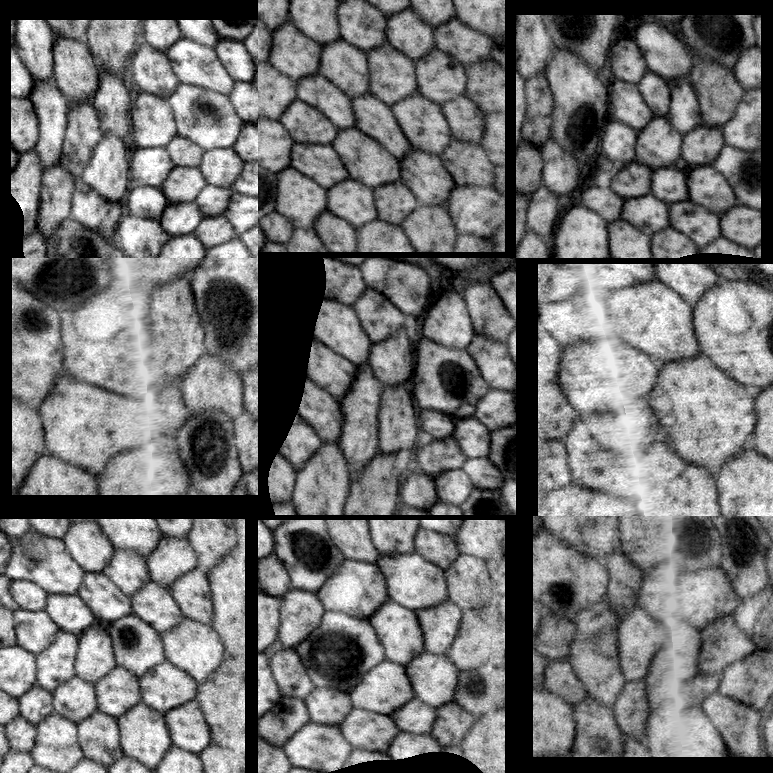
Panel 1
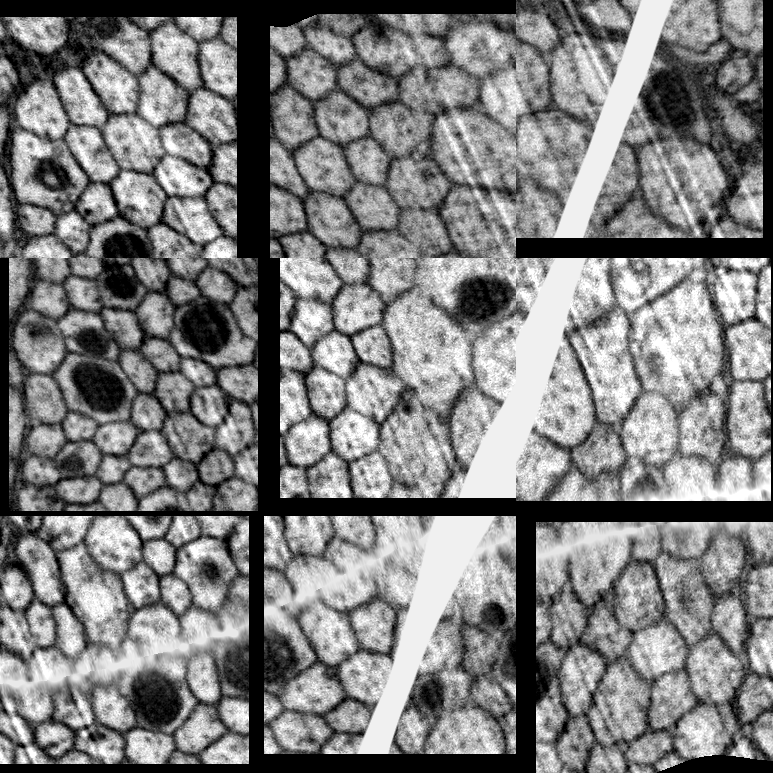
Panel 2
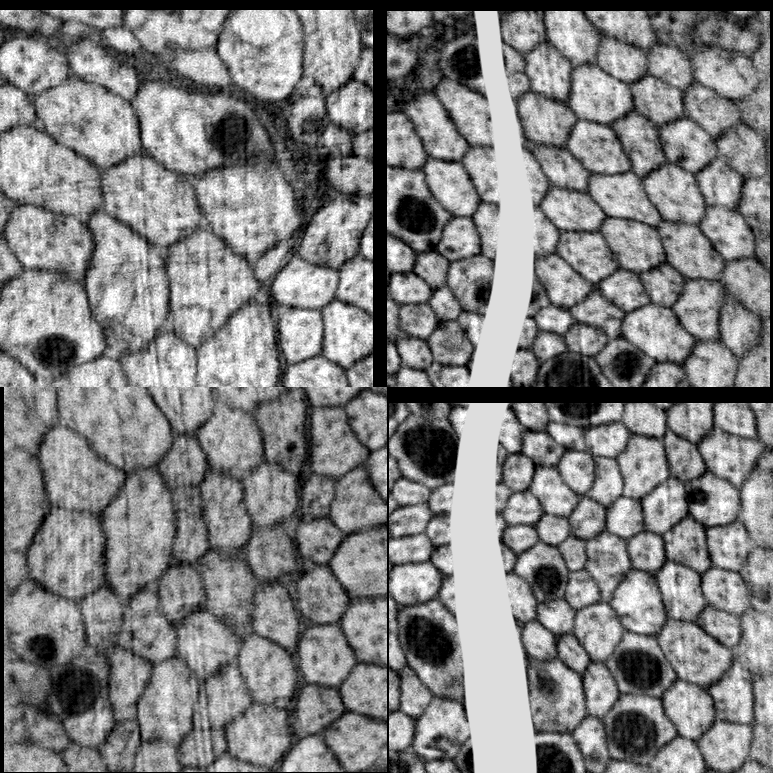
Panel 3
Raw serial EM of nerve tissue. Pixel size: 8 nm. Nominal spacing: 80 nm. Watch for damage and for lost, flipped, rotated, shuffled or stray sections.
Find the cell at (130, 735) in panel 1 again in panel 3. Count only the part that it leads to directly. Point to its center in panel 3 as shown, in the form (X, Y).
(686, 544)

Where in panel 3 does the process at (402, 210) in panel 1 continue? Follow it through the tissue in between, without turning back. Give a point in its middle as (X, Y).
(663, 286)

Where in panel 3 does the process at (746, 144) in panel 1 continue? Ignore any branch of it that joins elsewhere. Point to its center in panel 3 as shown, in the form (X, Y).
(555, 700)

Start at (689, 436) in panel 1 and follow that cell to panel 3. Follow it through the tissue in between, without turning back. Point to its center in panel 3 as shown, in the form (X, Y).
(162, 206)

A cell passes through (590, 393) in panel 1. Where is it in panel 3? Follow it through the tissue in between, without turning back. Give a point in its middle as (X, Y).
(34, 169)

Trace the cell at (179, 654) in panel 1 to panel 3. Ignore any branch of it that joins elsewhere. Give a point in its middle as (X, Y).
(730, 459)

